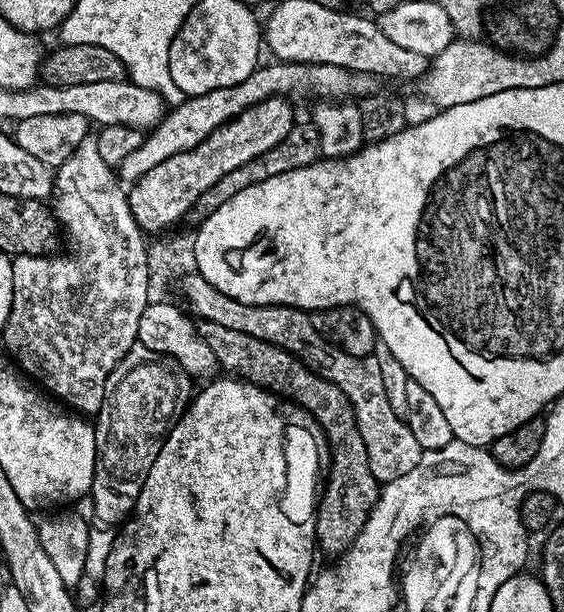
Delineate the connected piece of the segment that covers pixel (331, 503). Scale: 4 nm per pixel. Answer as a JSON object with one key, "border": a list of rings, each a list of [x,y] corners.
{"border":[[[201,321],[197,323],[197,331],[203,337],[203,341],[207,341],[207,346],[211,348],[211,353],[215,353],[218,364],[222,368],[226,367],[228,374],[230,376],[236,377],[238,379],[244,379],[246,383],[254,383],[257,387],[263,387],[267,391],[273,392],[275,395],[280,395],[281,398],[289,400],[290,403],[295,403],[297,406],[303,408],[305,412],[313,419],[314,424],[319,428],[321,426],[320,434],[323,436],[325,434],[325,439],[329,442],[329,465],[327,461],[327,471],[329,467],[329,480],[324,480],[323,490],[320,492],[317,501],[317,520],[315,521],[315,533],[317,534],[315,543],[318,548],[321,547],[326,551],[327,554],[333,555],[332,557],[340,556],[341,552],[346,551],[349,546],[355,541],[355,537],[359,537],[359,533],[363,529],[363,525],[367,521],[367,517],[373,511],[373,506],[377,504],[377,500],[381,498],[381,488],[382,484],[378,483],[375,473],[371,473],[371,461],[367,461],[367,445],[363,445],[363,433],[359,433],[359,425],[355,421],[355,409],[351,405],[351,401],[347,397],[347,393],[343,393],[339,389],[339,385],[331,385],[331,381],[327,381],[323,377],[319,377],[319,373],[311,371],[307,365],[303,365],[303,361],[299,361],[299,357],[295,357],[287,349],[279,349],[279,345],[271,345],[271,341],[259,341],[259,337],[251,337],[251,333],[243,333],[242,331],[232,331],[227,329],[223,325],[215,325],[208,321]]]}

